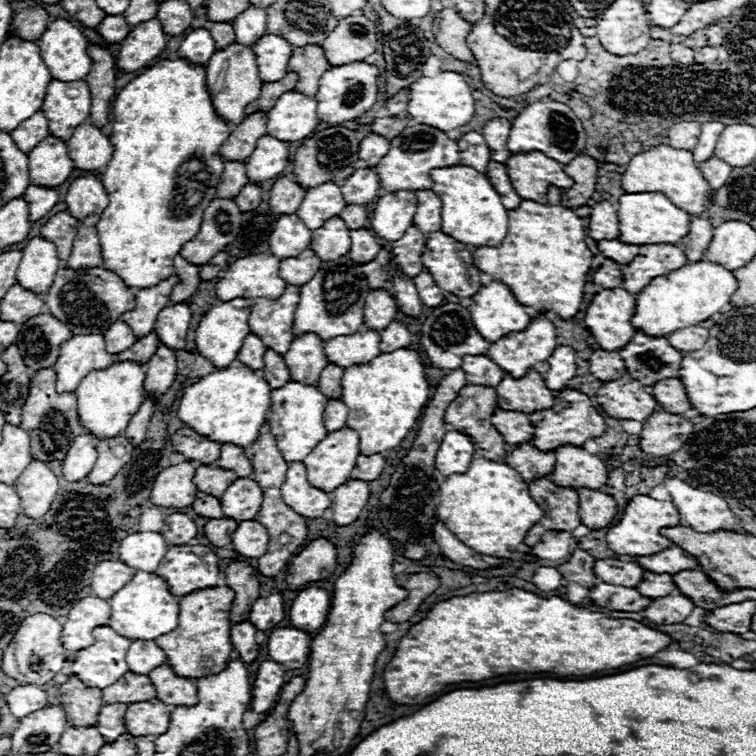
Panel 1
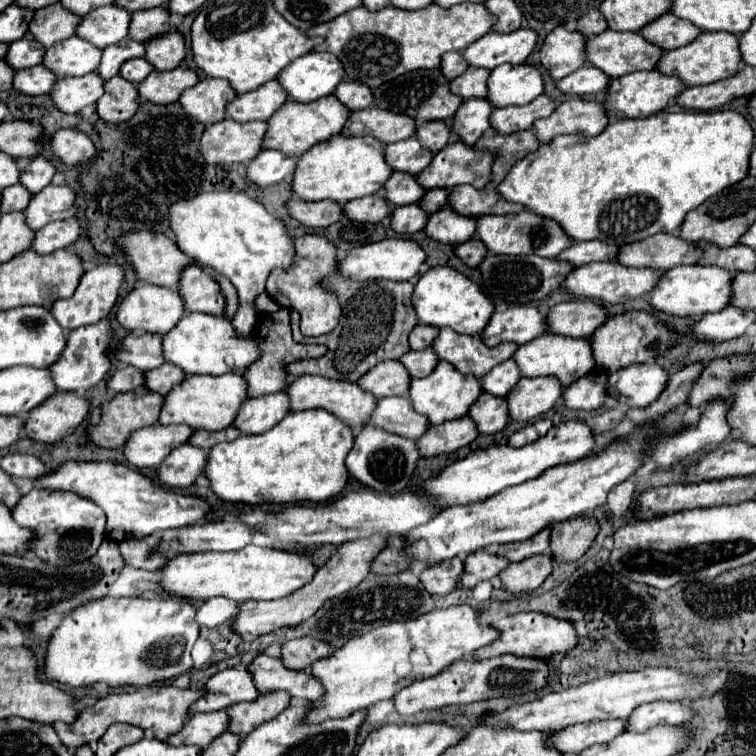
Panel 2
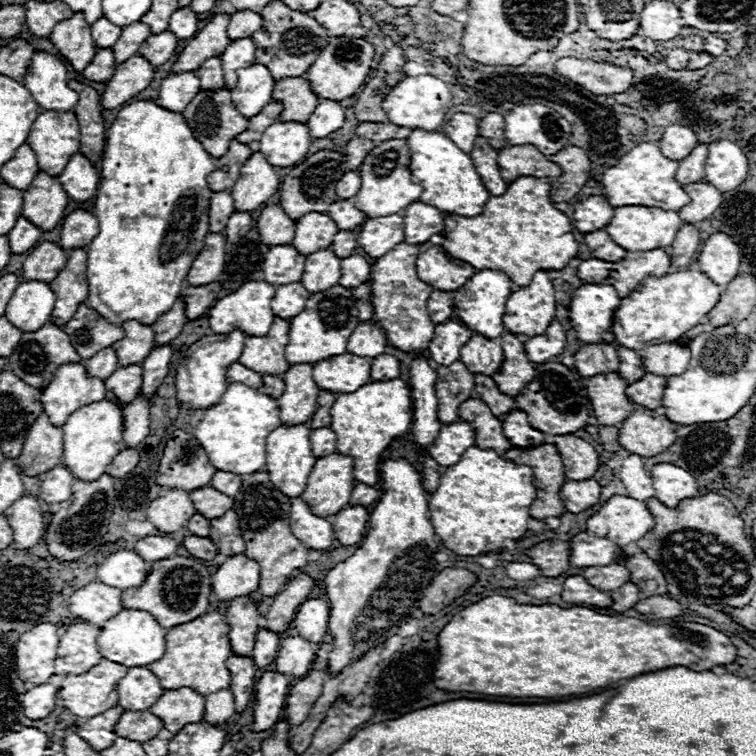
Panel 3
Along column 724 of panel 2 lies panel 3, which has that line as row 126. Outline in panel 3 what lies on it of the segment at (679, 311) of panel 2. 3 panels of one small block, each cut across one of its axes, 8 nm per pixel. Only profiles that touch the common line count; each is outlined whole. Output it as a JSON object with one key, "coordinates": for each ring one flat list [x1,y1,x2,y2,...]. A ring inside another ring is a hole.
{"coordinates":[[274,122,260,138,260,152,272,166,290,168,306,158,310,142,306,124]]}

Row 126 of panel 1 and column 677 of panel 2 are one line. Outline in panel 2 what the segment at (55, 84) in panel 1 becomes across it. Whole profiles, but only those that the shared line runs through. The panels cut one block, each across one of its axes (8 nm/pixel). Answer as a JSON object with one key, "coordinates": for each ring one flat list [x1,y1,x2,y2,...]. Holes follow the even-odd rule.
{"coordinates":[[702,32,694,42,682,46,678,50,664,52,658,70,670,76,678,76,686,86,712,84,724,78,734,76,742,66,742,54,738,52,738,36,730,36,730,32]]}

